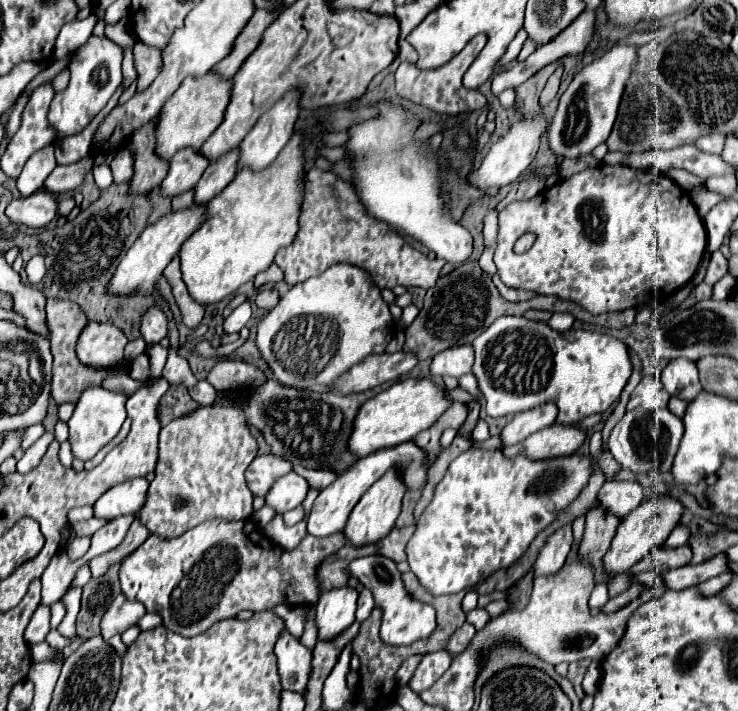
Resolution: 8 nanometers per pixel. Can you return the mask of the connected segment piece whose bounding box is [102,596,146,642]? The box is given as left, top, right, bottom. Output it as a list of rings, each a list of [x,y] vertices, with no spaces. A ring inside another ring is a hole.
[[[118,596],[102,618],[102,636],[108,642],[114,634],[122,634],[146,614],[146,608],[140,602],[130,602],[126,596]]]

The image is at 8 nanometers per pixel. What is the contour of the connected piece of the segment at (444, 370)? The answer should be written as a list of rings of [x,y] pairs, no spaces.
[[[470,344],[454,346],[434,356],[430,364],[430,374],[460,378],[472,370],[472,364],[474,364],[474,348]]]

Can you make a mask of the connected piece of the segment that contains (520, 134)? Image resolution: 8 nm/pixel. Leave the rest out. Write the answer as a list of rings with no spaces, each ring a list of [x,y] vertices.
[[[532,116],[528,120],[518,120],[504,138],[500,138],[496,144],[492,144],[492,148],[486,154],[486,158],[482,160],[480,168],[476,168],[468,174],[470,186],[480,188],[482,192],[486,192],[490,188],[502,188],[502,186],[508,186],[514,180],[518,180],[518,176],[530,166],[530,162],[536,156],[542,128],[546,128],[546,122],[544,122],[542,116]]]

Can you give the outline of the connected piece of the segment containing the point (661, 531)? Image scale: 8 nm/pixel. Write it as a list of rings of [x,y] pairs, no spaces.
[[[652,498],[652,500],[644,500],[638,508],[634,508],[618,526],[618,532],[608,548],[608,552],[602,558],[602,566],[604,572],[608,576],[616,576],[616,574],[624,574],[628,572],[636,562],[640,562],[654,546],[662,546],[668,538],[668,534],[674,530],[674,526],[678,524],[680,516],[682,516],[682,502],[678,498]]]

